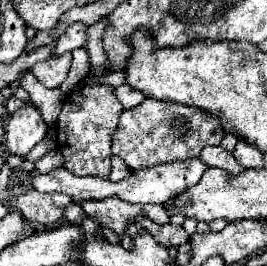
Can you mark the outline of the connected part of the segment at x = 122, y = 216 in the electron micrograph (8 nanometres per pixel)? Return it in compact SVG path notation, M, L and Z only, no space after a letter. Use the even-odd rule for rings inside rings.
M110 196L106 200L82 200L80 206L100 226L108 226L116 230L118 236L124 234L124 228L130 218L136 218L138 214L142 214L142 208L138 204L118 200L116 196Z

